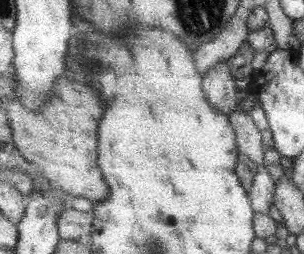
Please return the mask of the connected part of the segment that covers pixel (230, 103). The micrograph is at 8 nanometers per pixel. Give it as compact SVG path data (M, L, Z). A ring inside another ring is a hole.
M220 62L203 74L203 88L212 105L222 113L229 114L239 108L236 101L236 81L230 73L230 65Z

